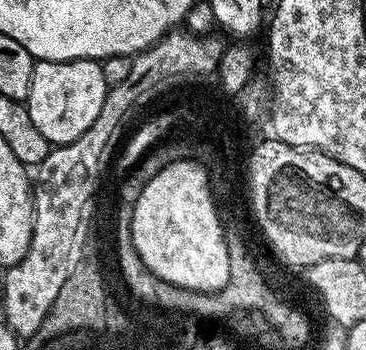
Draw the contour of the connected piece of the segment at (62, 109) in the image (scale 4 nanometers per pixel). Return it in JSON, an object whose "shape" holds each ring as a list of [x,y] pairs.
{"shape":[[[39,60],[32,70],[32,87],[24,103],[36,130],[40,130],[52,146],[57,146],[76,142],[76,138],[96,122],[107,91],[104,70],[97,60]]]}

